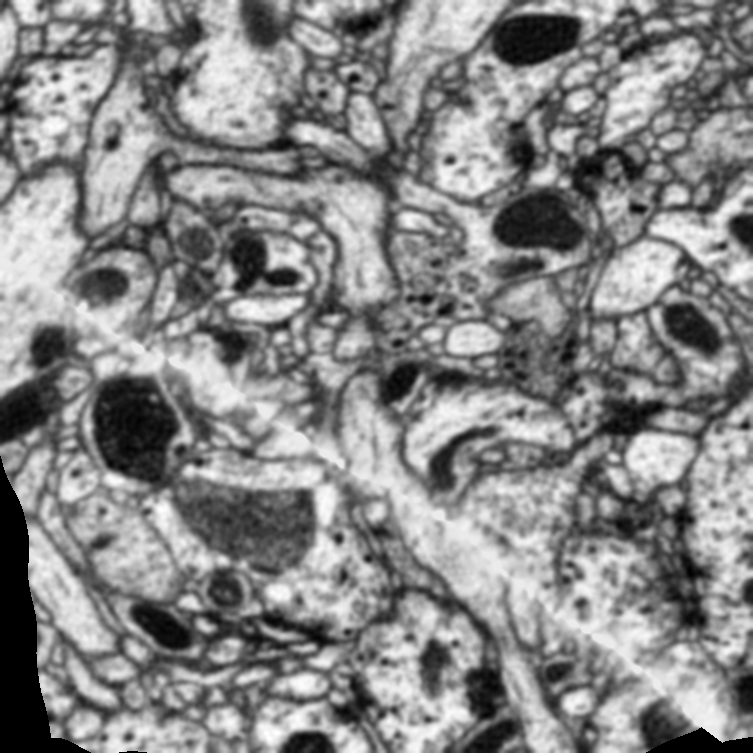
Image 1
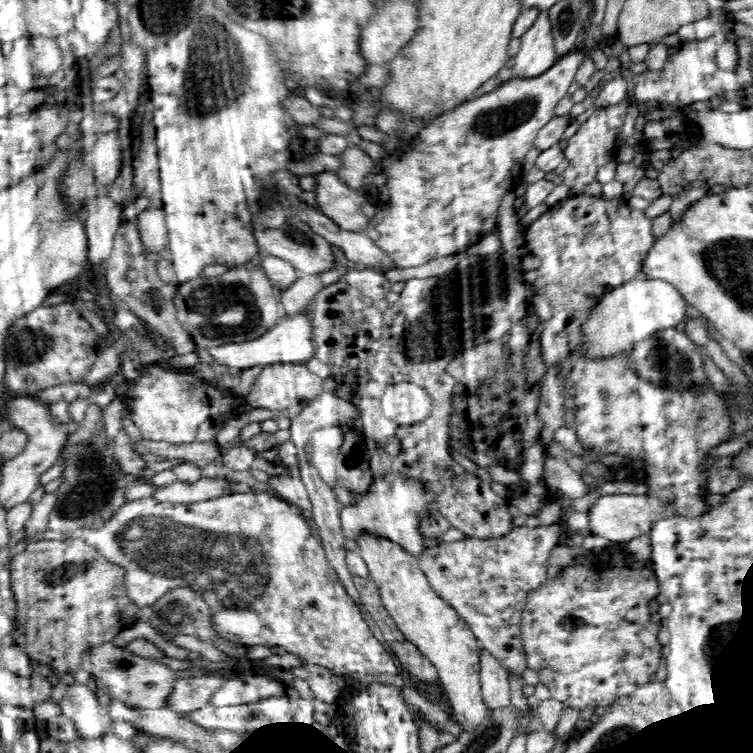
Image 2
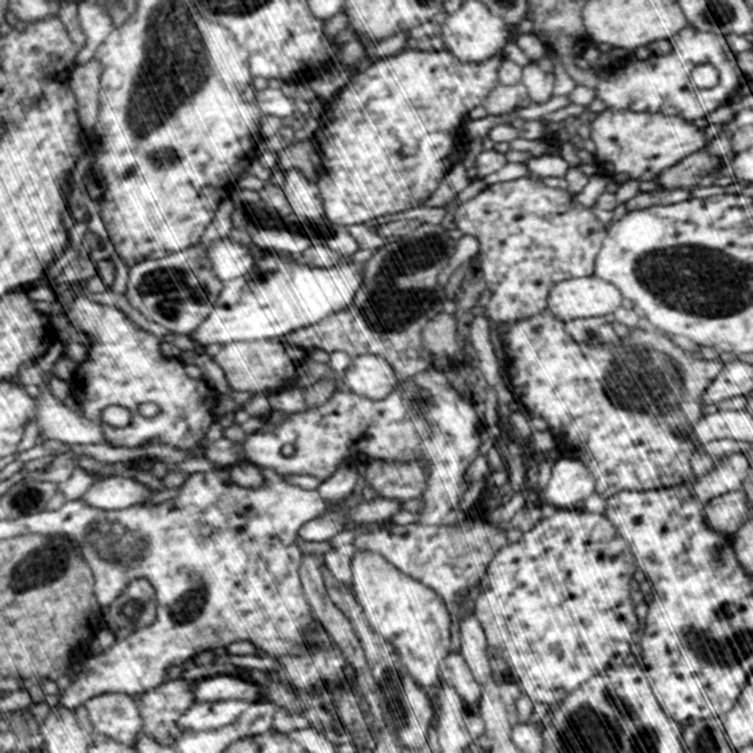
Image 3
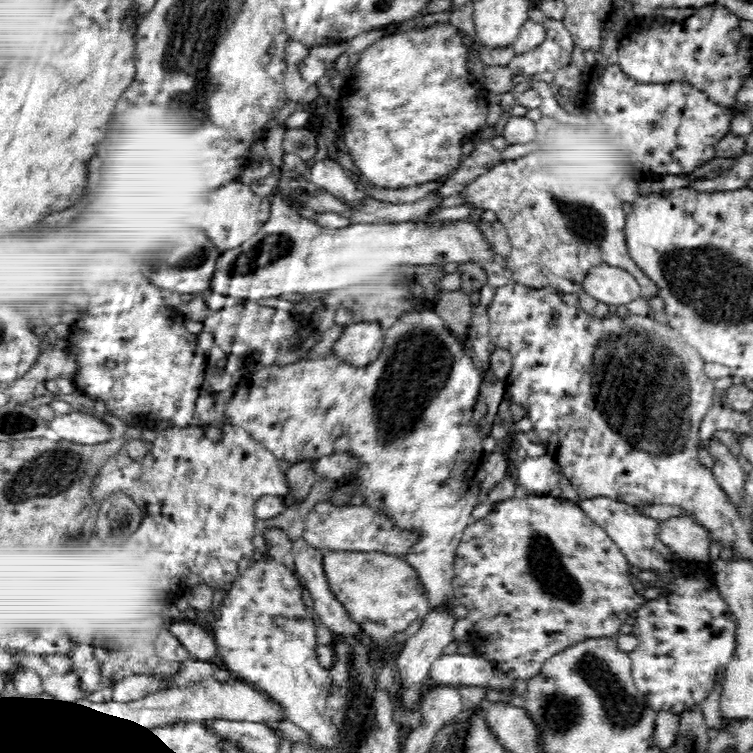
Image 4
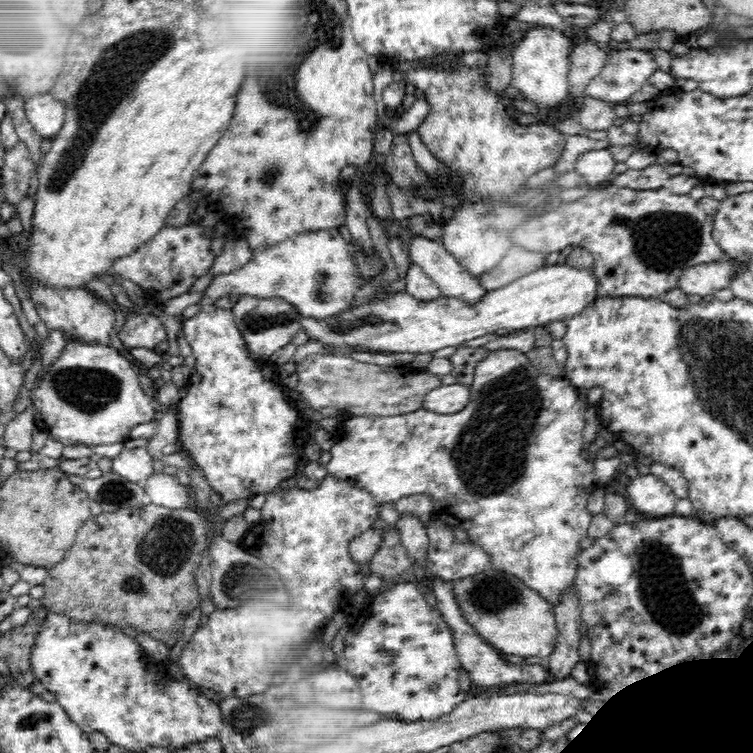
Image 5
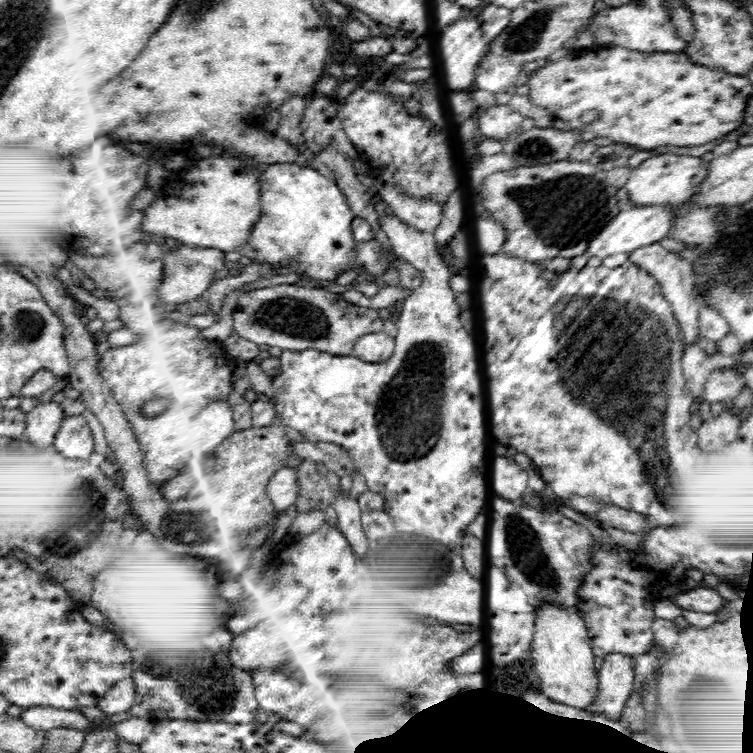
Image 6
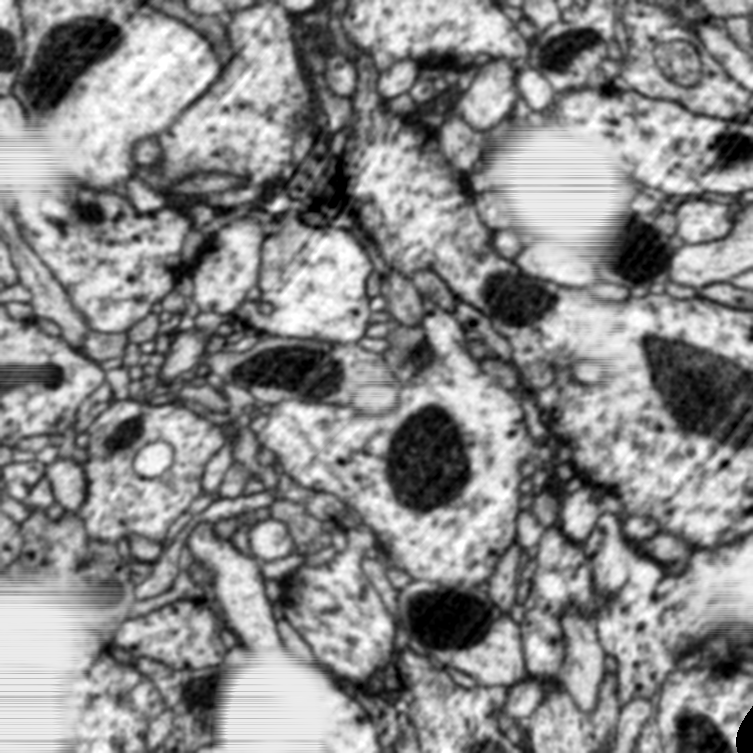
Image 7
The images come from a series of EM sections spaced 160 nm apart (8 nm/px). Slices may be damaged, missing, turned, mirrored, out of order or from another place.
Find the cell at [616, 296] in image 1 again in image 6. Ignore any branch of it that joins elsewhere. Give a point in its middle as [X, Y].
[630, 230]

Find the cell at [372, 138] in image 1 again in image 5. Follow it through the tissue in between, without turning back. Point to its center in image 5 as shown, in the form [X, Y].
[454, 281]

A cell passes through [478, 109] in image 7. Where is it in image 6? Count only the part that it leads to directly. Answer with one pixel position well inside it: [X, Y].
[453, 60]

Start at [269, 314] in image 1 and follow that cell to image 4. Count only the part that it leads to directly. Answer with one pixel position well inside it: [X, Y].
[289, 255]

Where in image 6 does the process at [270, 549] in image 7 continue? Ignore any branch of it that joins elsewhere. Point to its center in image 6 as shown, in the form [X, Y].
[284, 487]

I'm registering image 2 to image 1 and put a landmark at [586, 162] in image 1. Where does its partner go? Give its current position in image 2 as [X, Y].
[550, 221]

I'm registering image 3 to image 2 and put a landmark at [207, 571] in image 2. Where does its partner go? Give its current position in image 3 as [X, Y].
[163, 575]

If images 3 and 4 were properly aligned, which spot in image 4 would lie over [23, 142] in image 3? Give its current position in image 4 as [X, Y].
[55, 76]

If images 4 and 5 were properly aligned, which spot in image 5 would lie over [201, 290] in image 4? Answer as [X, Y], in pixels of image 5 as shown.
[296, 345]

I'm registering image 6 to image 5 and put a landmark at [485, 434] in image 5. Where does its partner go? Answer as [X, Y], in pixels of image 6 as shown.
[411, 393]

